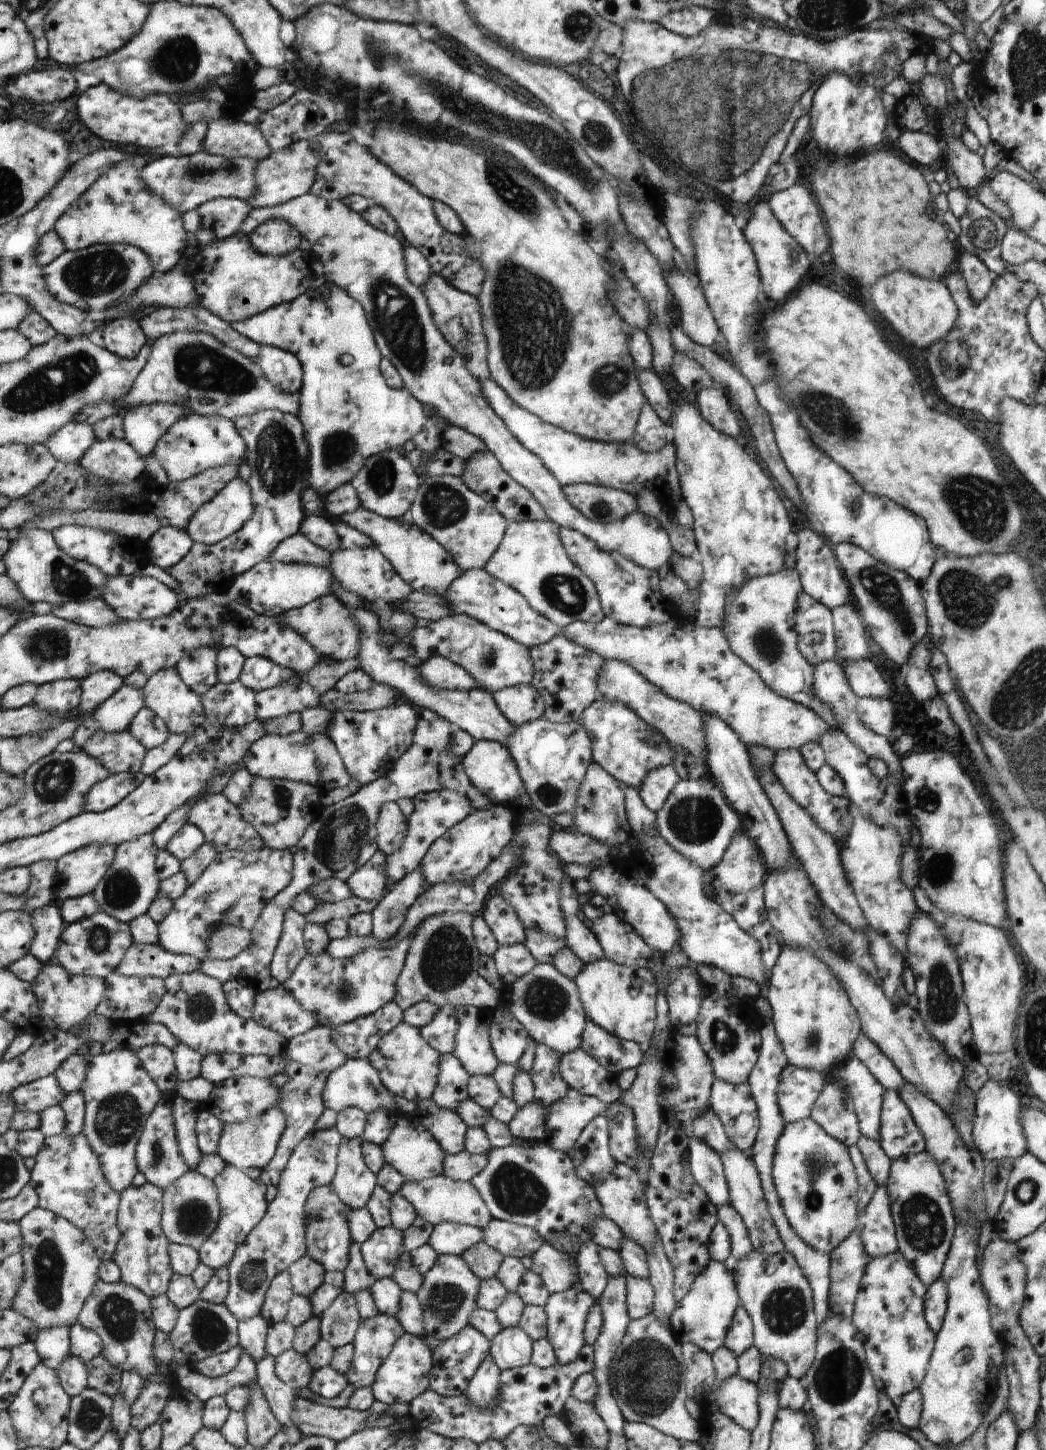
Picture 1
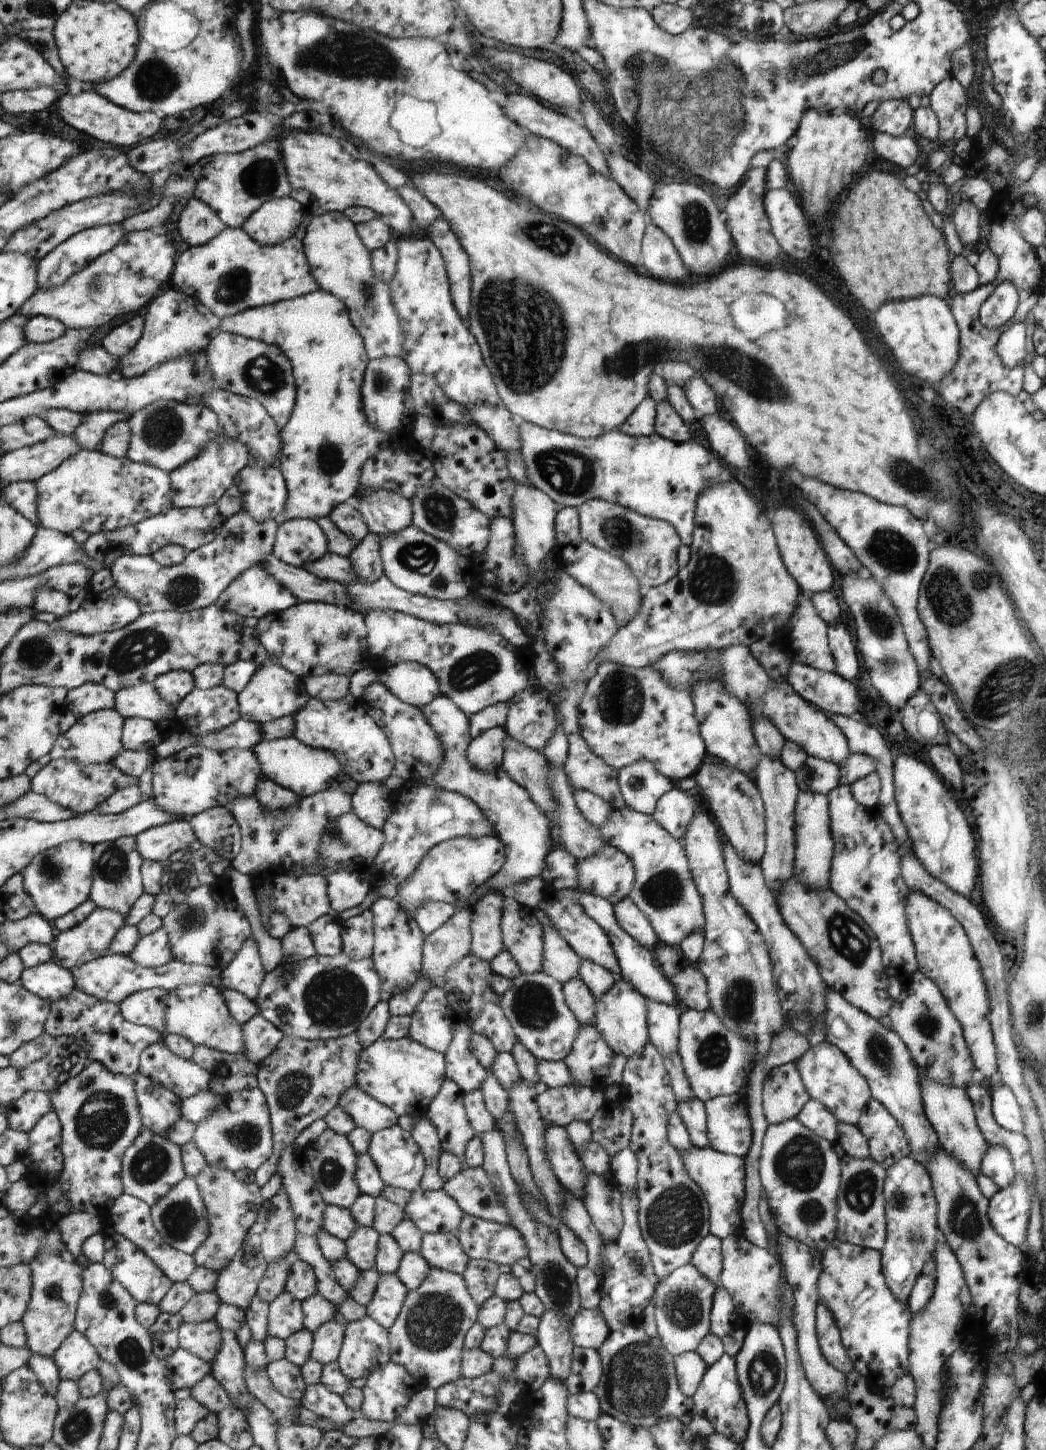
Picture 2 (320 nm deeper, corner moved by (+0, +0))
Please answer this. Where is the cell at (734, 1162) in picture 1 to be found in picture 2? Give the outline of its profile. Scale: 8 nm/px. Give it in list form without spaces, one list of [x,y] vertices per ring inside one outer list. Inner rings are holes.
[[[694,1097],[690,1100],[677,1101],[675,1110],[684,1123],[692,1144],[697,1147],[710,1147],[707,1137],[707,1114],[704,1103]]]

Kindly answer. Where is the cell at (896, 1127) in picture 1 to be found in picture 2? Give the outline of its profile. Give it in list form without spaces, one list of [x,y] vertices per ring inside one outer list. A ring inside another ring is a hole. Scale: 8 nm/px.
[[[869,1100],[857,1126],[869,1142],[871,1159],[886,1170],[902,1158],[912,1155],[902,1126],[880,1101]]]

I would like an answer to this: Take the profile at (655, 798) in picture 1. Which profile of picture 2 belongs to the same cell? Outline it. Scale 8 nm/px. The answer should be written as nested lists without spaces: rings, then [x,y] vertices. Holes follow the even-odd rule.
[[[647,760],[621,768],[618,772],[619,789],[625,805],[639,813],[651,815],[661,796],[674,789],[674,782],[662,776]]]

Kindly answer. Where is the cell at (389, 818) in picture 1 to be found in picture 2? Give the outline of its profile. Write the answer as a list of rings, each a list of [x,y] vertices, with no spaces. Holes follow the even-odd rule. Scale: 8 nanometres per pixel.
[[[362,783],[352,794],[352,814],[381,830],[391,811],[389,795],[390,790],[384,783]]]

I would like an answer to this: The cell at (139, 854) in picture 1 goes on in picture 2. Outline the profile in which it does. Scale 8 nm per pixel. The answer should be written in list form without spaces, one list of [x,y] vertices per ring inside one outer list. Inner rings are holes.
[[[135,837],[93,845],[93,873],[89,899],[98,907],[121,912],[126,916],[133,904],[145,892],[141,877],[143,858],[138,854]]]

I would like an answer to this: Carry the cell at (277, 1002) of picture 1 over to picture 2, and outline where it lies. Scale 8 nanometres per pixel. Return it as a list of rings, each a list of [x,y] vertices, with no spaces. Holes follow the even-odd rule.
[[[260,1013],[254,1015],[248,1023],[244,1023],[241,1027],[244,1029],[244,1055],[255,1065],[264,1062],[272,1055],[283,1037],[282,1031]]]

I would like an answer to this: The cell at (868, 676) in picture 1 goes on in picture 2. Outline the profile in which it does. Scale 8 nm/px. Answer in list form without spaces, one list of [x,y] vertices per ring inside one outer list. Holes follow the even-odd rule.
[[[838,620],[837,623],[828,625],[827,637],[829,647],[836,665],[835,672],[841,677],[845,677],[847,681],[856,683],[856,676],[858,676],[858,656],[854,650],[854,642],[848,634],[848,630],[844,623]]]

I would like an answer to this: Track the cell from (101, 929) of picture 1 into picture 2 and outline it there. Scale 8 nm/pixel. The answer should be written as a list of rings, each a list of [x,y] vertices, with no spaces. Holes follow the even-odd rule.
[[[96,907],[84,922],[67,931],[58,933],[57,942],[54,944],[56,961],[70,970],[97,959],[108,951],[110,944],[116,938],[117,932],[125,925],[125,916],[121,912]]]

